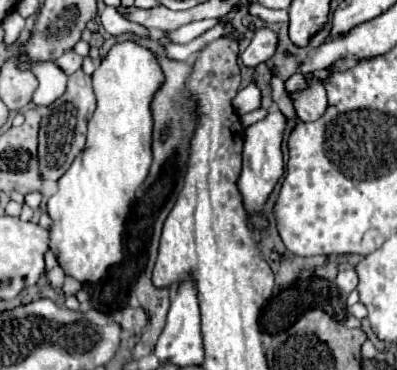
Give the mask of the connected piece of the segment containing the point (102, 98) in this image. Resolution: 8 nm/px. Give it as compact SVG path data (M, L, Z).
M133 40L117 42L93 72L97 110L89 120L85 150L59 178L57 192L47 200L47 212L53 218L51 246L65 274L79 282L101 280L107 268L123 258L125 220L153 160L151 102L163 84L165 74L157 54Z

